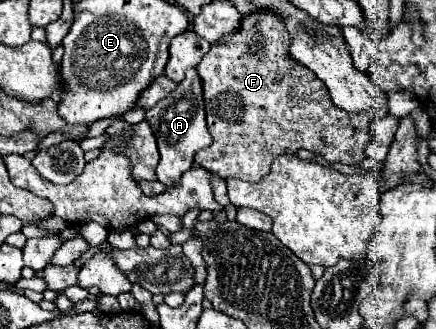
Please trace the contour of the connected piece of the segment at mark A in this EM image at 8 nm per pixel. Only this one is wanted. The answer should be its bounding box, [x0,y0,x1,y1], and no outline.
[146,67,212,187]

